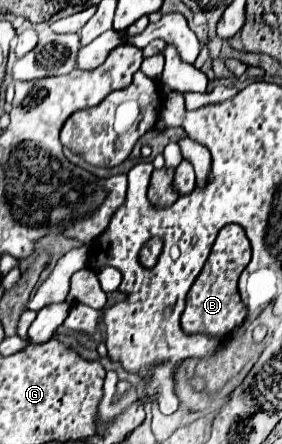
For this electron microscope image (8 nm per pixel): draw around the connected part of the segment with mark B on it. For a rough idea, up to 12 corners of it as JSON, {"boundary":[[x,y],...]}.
{"boundary":[[239,225],[219,231],[187,293],[185,333],[227,337],[245,321]]}

